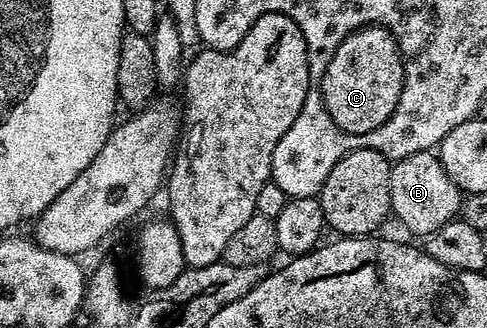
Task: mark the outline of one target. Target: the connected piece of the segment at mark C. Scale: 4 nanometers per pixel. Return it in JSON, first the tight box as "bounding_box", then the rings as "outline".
{"bounding_box":[320,26,406,136],"outline":[[[381,26],[361,28],[352,33],[347,40],[336,50],[332,62],[324,70],[320,77],[320,91],[322,101],[336,126],[341,132],[347,132],[353,136],[363,136],[374,132],[382,124],[390,123],[396,106],[400,102],[402,87],[406,84],[406,66],[404,52],[400,47],[400,40],[391,29]]]}

